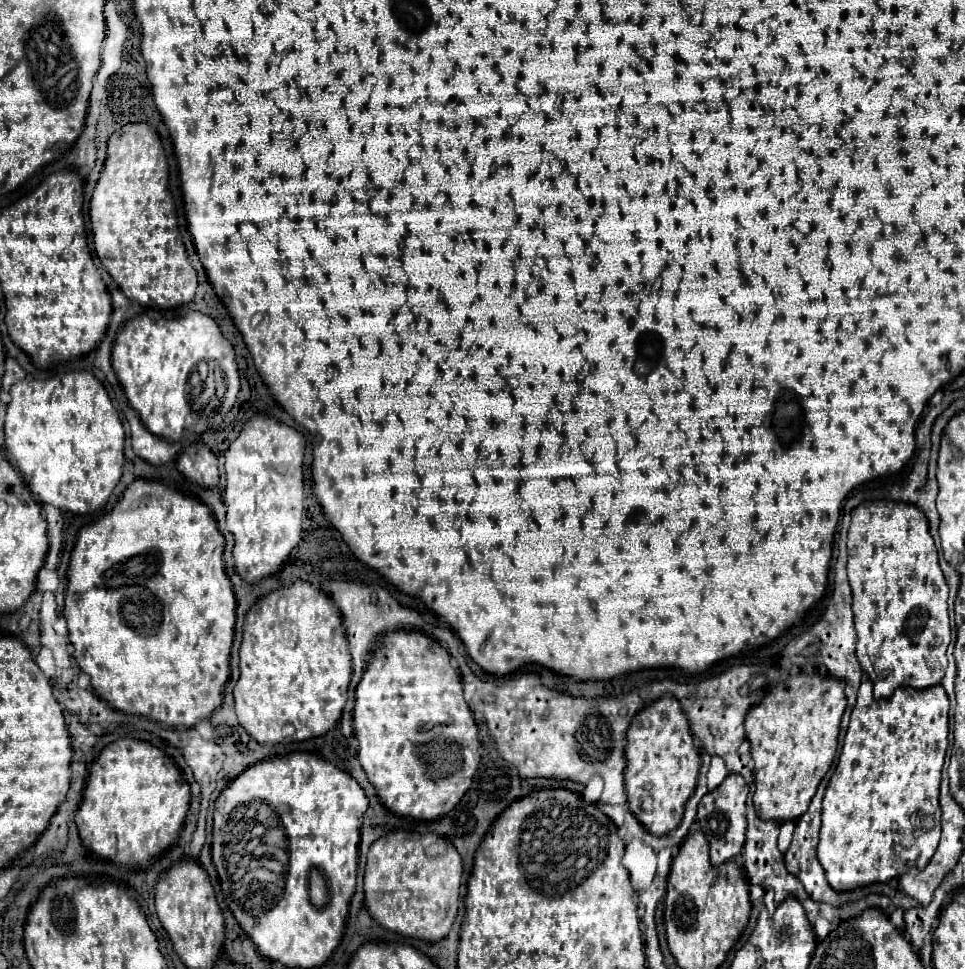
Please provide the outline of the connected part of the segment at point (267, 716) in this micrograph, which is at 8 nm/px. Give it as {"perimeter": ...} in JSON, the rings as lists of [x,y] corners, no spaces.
{"perimeter":[[[295,581],[291,587],[281,587],[259,599],[245,617],[239,657],[241,677],[233,691],[235,713],[239,725],[259,745],[323,737],[339,723],[351,681],[351,655],[339,609],[335,609],[331,597],[317,591],[313,585]]]}

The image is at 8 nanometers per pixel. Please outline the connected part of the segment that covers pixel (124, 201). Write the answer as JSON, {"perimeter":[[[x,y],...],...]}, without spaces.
{"perimeter":[[[147,123],[125,125],[109,137],[107,159],[99,175],[99,181],[93,189],[89,209],[95,251],[107,273],[131,301],[157,309],[175,309],[187,305],[193,301],[197,291],[197,273],[189,263],[181,233],[177,229],[175,205],[167,189],[167,181],[167,159],[157,131]]]}

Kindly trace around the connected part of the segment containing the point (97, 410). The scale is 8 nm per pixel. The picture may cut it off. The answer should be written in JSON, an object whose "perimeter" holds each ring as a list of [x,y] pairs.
{"perimeter":[[[89,371],[59,373],[55,379],[45,381],[17,381],[11,387],[11,403],[5,417],[5,447],[15,459],[17,469],[23,473],[27,487],[43,501],[57,509],[71,511],[75,515],[95,513],[105,507],[115,485],[123,473],[123,445],[125,429],[115,411],[105,387]]]}

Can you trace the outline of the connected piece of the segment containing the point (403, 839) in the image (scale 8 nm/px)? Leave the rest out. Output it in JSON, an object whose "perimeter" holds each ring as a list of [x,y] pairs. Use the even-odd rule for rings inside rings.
{"perimeter":[[[393,831],[377,839],[369,849],[365,867],[365,907],[381,927],[393,933],[409,935],[427,943],[443,941],[449,935],[459,911],[461,875],[463,875],[461,857],[447,839],[437,837],[433,833],[415,835],[407,831]]]}

